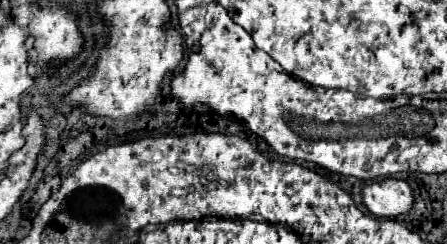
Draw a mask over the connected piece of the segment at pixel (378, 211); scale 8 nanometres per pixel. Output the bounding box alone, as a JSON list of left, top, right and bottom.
[362,180,414,218]

